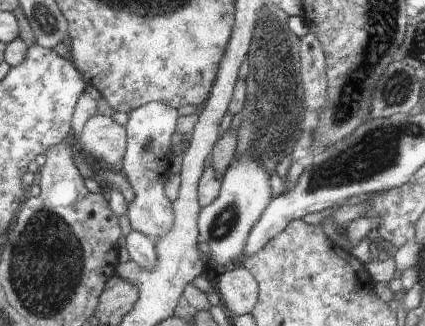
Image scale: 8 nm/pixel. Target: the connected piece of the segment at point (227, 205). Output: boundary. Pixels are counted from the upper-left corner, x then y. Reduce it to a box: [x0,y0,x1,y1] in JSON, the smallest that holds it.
[198,151,274,267]

